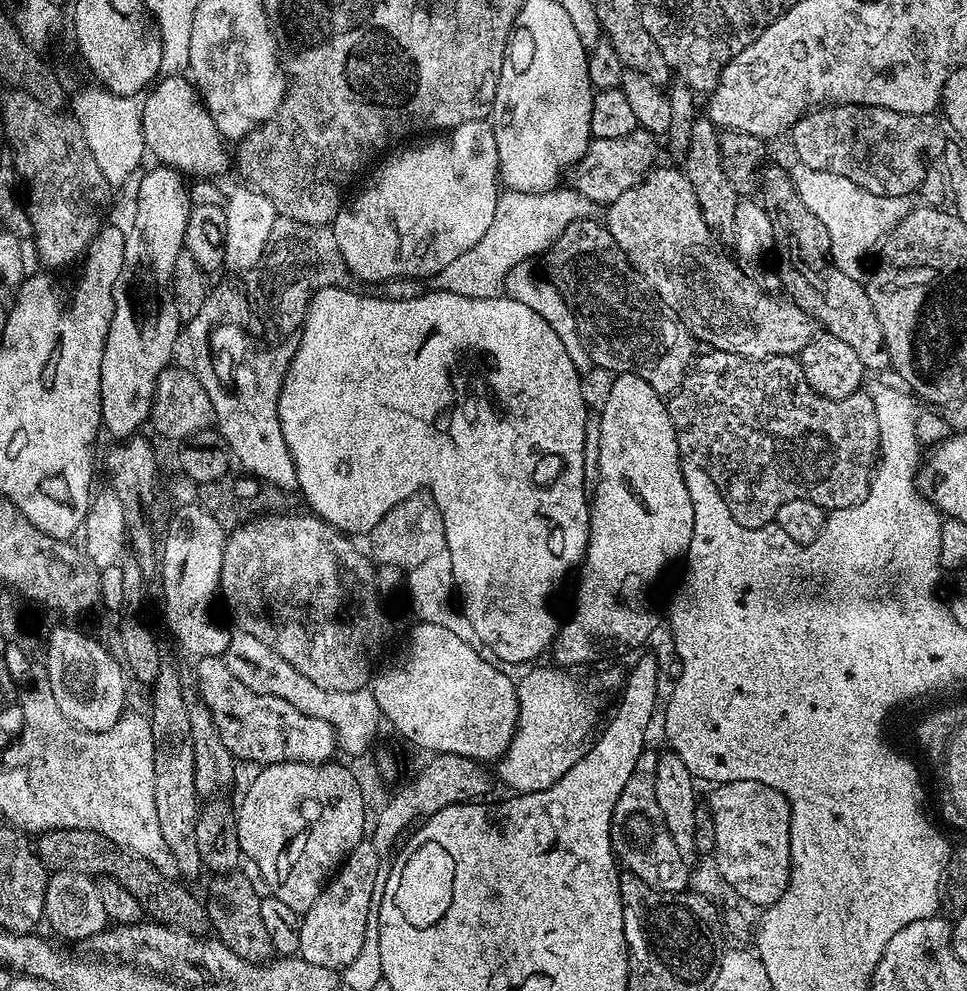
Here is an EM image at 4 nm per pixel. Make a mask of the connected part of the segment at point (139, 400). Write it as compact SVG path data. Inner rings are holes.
M156 166L153 172L148 172L144 177L141 175L140 189L136 192L136 213L132 216L132 229L129 227L126 232L126 258L122 262L122 274L118 274L118 282L114 286L114 310L112 311L112 321L108 327L108 337L104 343L104 353L102 354L102 370L100 371L100 419L106 432L116 436L112 438L127 438L137 435L141 431L143 424L149 423L152 414L152 399L156 393L156 383L158 378L163 374L164 369L173 363L172 351L176 348L176 339L182 336L182 321L178 310L174 306L174 298L170 295L170 285L172 282L172 271L174 262L178 254L184 247L184 235L186 234L186 222L190 211L188 204L188 188L184 185L185 177L177 172L174 168Z

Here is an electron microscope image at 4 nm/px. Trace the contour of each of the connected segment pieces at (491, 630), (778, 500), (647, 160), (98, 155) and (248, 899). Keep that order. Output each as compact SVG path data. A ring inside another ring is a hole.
M333 286L318 290L312 301L308 304L308 312L304 316L304 327L298 333L298 343L296 353L292 361L288 364L288 372L284 376L284 385L280 391L279 414L280 425L282 426L282 436L286 438L286 446L290 450L290 458L294 458L294 470L298 470L298 492L304 495L304 500L309 504L311 511L320 519L326 521L330 526L334 526L339 532L347 534L349 537L357 538L363 534L370 534L386 514L395 506L398 500L405 500L417 495L421 490L427 490L438 510L442 514L444 523L444 543L446 550L450 554L450 562L454 566L455 591L458 593L459 603L466 618L470 618L470 626L474 626L474 634L479 643L484 643L501 665L504 664L524 664L527 660L532 660L535 656L545 655L546 649L556 639L558 631L558 620L552 617L552 612L548 609L548 599L552 596L552 591L560 584L560 579L568 571L575 569L584 559L584 552L588 549L588 534L590 531L590 496L584 493L584 447L588 444L588 404L584 401L584 388L580 385L582 373L570 362L570 354L564 352L562 338L554 334L554 330L548 328L546 321L541 320L538 314L530 310L530 306L510 302L509 297L501 294L490 298L462 298L461 296L445 296L443 294L425 294L418 298L410 298L403 302L382 302L381 297L375 294L369 296L355 296L350 289L345 286Z
M705 351L705 356L697 355L694 363L688 370L680 389L672 393L667 401L668 413L676 431L676 441L680 447L681 457L687 458L691 463L702 466L710 478L719 486L722 498L728 507L728 513L735 518L743 528L766 528L775 521L778 510L787 500L805 500L814 502L825 510L849 508L860 504L866 498L868 487L872 484L876 461L880 454L880 426L876 417L876 403L872 401L867 391L852 392L846 398L835 400L818 394L806 382L806 374L802 370L796 356L768 356L764 360L751 360L738 354Z
M637 130L626 138L593 139L586 154L576 163L574 187L597 206L613 204L626 190L630 190L652 171L656 160L656 144L651 132ZM656 160L656 161L655 161Z
M103 87L84 88L76 97L71 97L70 112L75 116L98 170L106 177L110 186L124 184L132 175L137 175L136 167L146 157L144 135L142 134L143 103L136 96L118 96L113 98ZM72 104L72 108L71 108Z
M237 870L211 877L212 881L208 884L208 896L206 895L208 923L215 939L223 942L230 950L234 950L234 954L238 954L238 958L242 958L251 964L262 964L271 961L274 956L270 934L267 933L266 926L262 923L262 910L260 909L262 896L261 893L256 893L255 886L242 873L243 871Z

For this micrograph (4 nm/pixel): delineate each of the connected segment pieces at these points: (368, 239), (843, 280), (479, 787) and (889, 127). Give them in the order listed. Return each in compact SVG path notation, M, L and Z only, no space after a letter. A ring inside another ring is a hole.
M488 120L466 122L462 126L451 129L447 134L437 136L440 136L437 140L428 140L425 144L416 144L413 148L404 148L401 152L394 153L395 151L393 151L391 154L385 155L383 157L383 160L385 159L384 164L377 163L371 169L373 180L352 201L350 201L351 199L347 201L341 207L335 220L332 221L330 227L338 242L338 250L353 277L356 275L360 280L369 280L369 285L372 286L379 284L381 280L393 280L399 276L430 278L434 274L438 274L438 270L446 270L446 266L450 266L450 262L454 262L454 258L466 254L466 250L470 250L470 246L477 244L481 240L482 234L486 234L486 230L490 230L490 222L494 222L494 206L496 205L498 181L500 180L498 142L494 138L491 123Z
M771 164L763 169L758 192L761 192L764 209L770 214L774 226L774 252L780 255L780 276L788 287L787 295L818 322L823 331L834 338L842 338L846 346L852 347L854 354L862 358L865 369L887 369L890 361L884 348L882 326L878 326L878 318L874 318L874 306L870 306L867 287L861 281L859 284L855 275L838 270L832 261L830 234L826 234L826 226L806 210L806 202L802 202L793 186L789 169Z
M439 753L434 757L404 788L392 795L381 808L374 828L370 830L369 840L378 853L379 866L377 881L374 882L373 905L378 906L386 890L387 879L390 878L393 852L397 847L398 836L414 818L418 820L432 816L446 805L469 803L485 799L492 790L492 780L484 772L479 761L467 759L462 755L446 755Z
M833 104L812 109L811 112L804 115L802 119L799 119L798 122L792 125L788 138L792 140L792 146L797 156L795 159L811 169L826 170L827 173L838 174L839 177L847 178L850 182L854 182L860 189L868 190L870 194L877 194L879 197L909 197L919 191L920 185L928 173L926 162L929 156L943 157L945 146L948 143L948 137L945 136L944 132L946 133L943 123L933 113L926 115L902 114L901 112L886 110L882 107L867 107L865 104Z

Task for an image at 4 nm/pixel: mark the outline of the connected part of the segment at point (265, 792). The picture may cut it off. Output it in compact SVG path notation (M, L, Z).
M301 760L285 764L266 764L252 780L252 785L244 792L244 801L238 804L236 825L240 851L252 859L254 867L260 871L267 891L278 902L290 906L297 914L303 914L314 906L314 898L327 886L349 854L365 839L364 792L356 781L356 776L348 768L337 762L307 764Z

